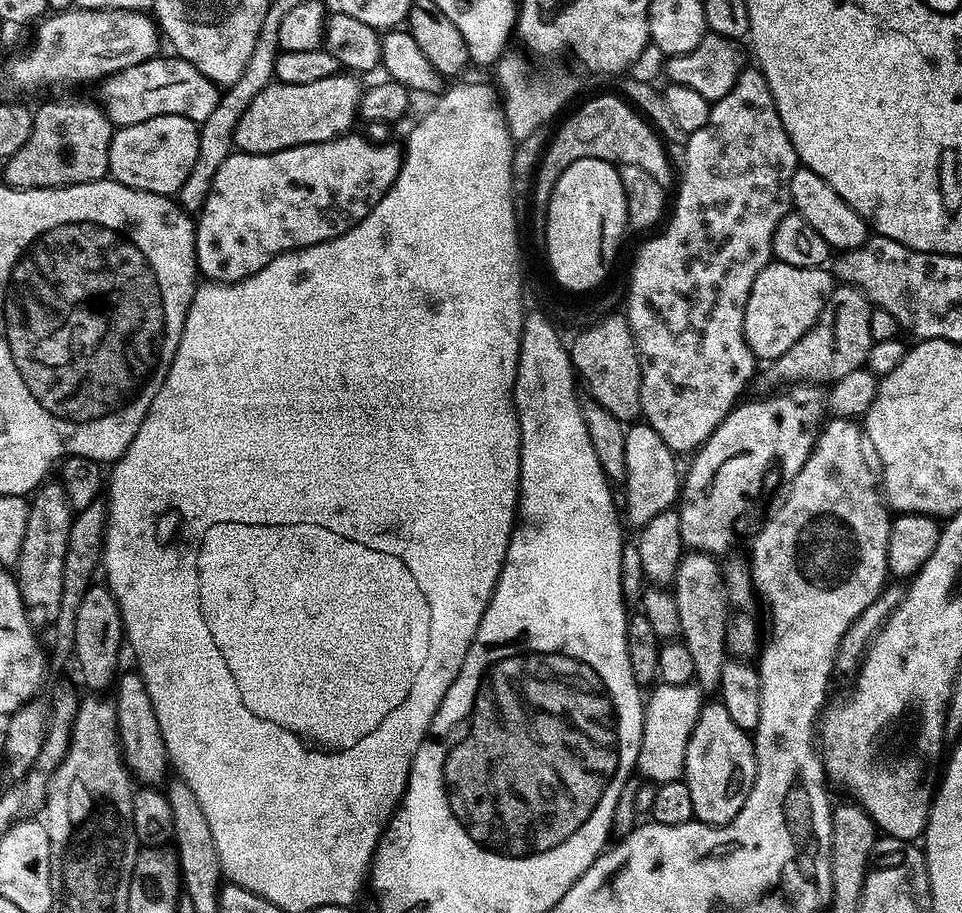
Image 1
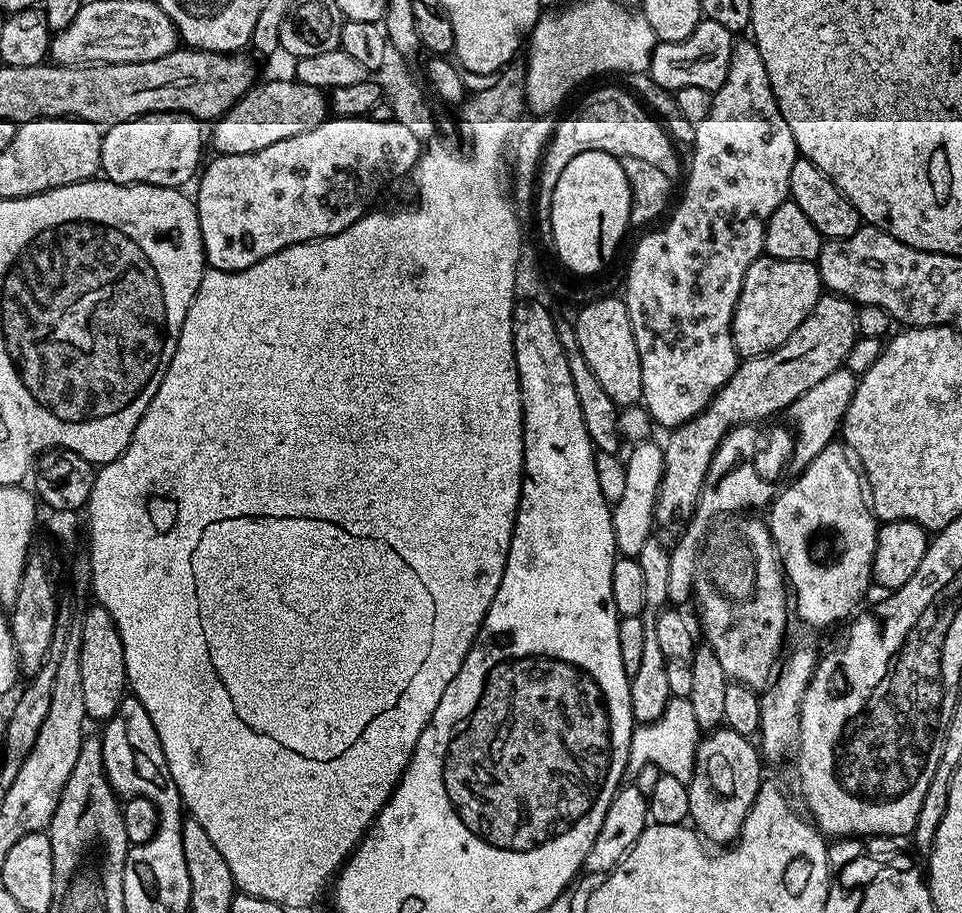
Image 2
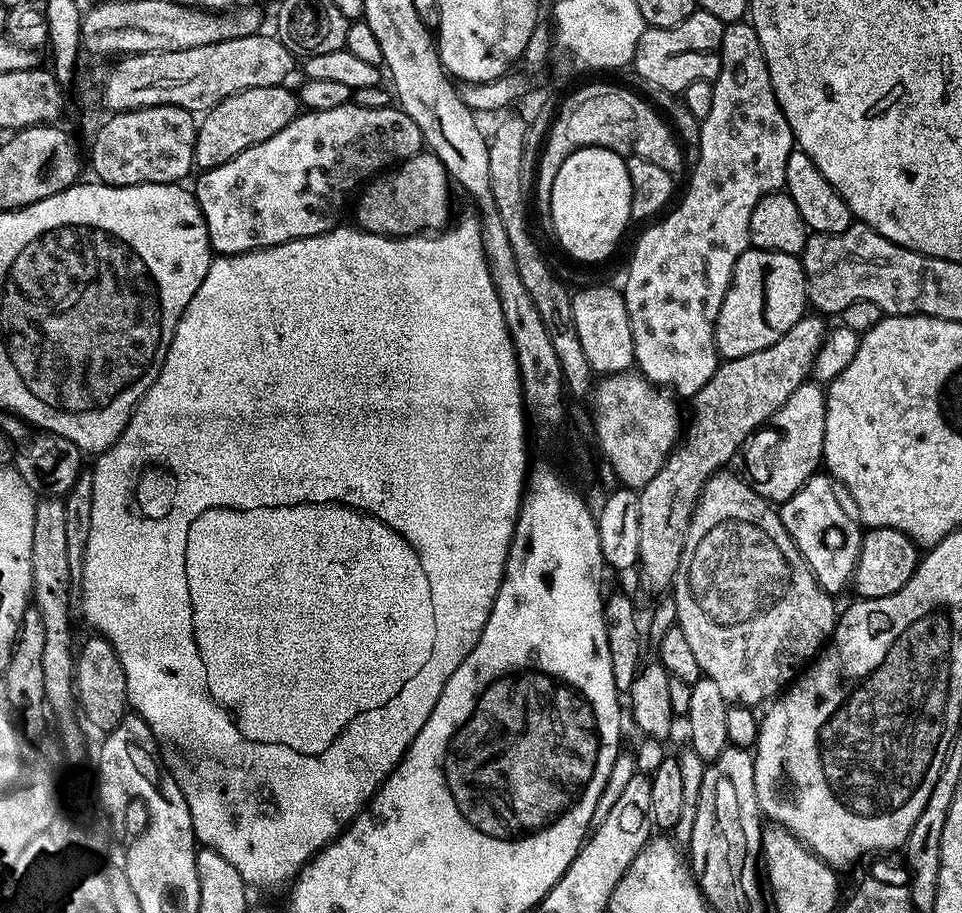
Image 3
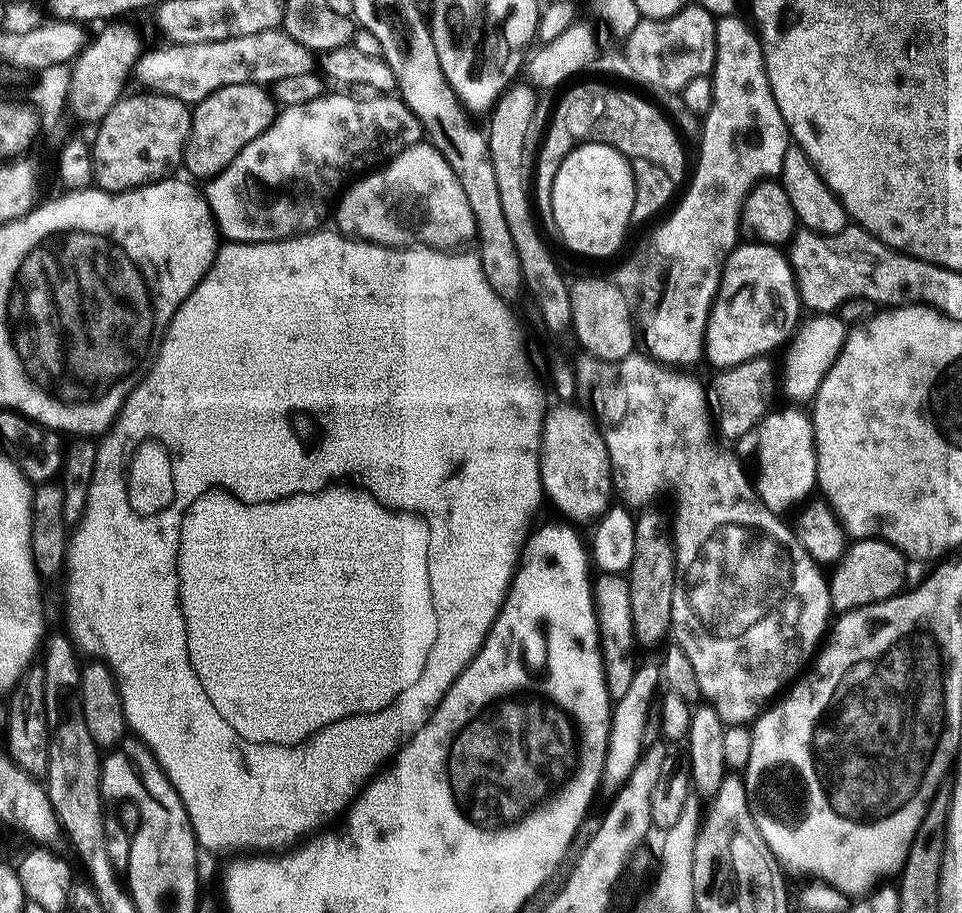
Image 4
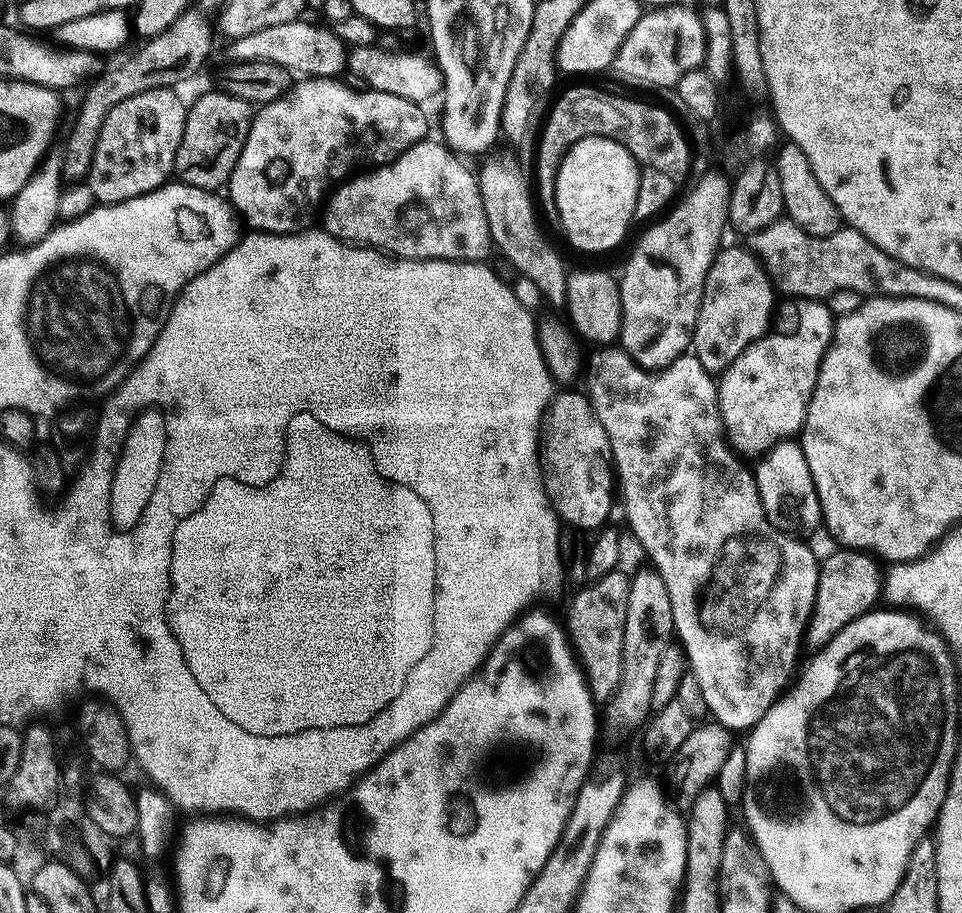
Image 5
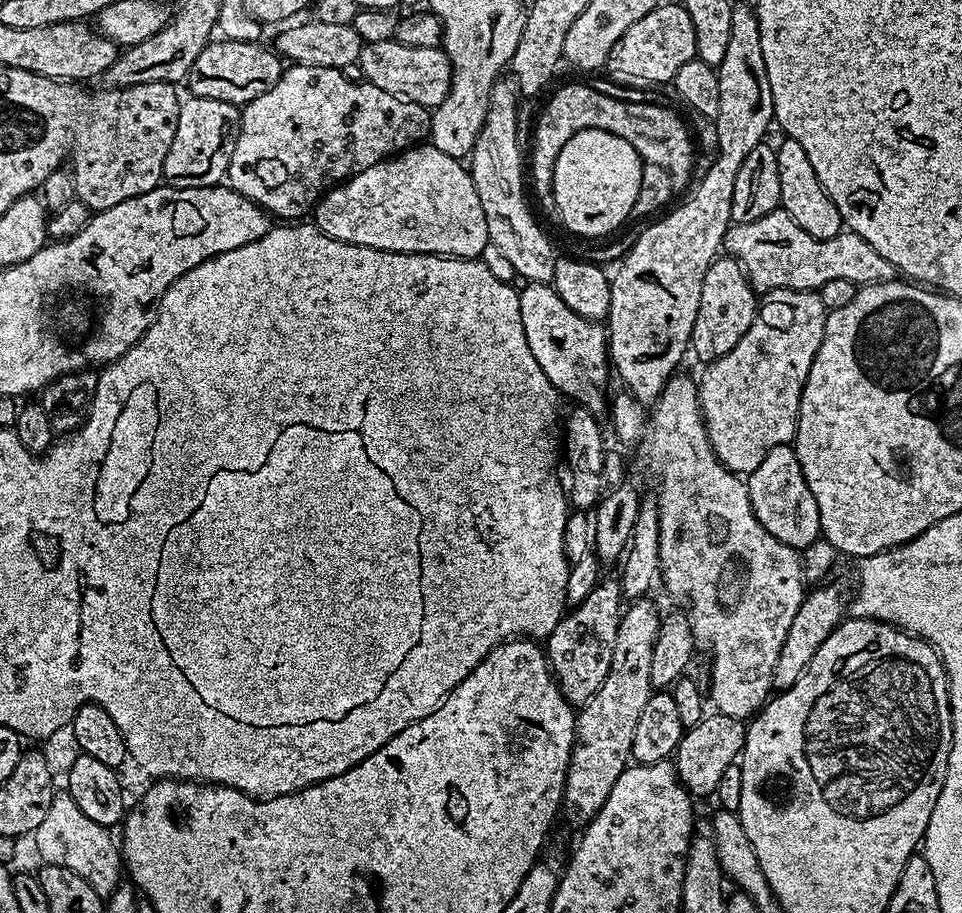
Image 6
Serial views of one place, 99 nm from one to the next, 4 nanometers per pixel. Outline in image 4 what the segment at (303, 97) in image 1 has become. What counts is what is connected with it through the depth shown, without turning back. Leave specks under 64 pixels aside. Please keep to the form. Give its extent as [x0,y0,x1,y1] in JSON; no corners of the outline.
[183,84,278,182]

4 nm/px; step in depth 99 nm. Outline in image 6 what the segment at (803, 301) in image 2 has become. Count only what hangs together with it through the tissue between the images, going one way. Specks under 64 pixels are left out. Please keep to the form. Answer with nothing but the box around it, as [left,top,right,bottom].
[690,258,758,365]

